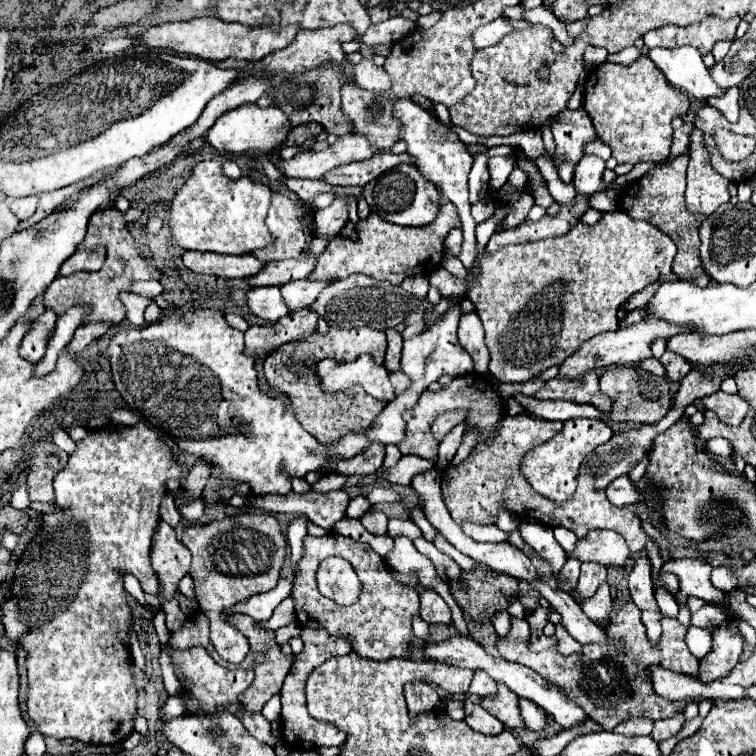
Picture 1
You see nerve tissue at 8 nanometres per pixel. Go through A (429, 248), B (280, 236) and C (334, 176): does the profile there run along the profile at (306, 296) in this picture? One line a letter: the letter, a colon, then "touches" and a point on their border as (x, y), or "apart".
A: touches (319, 280)
B: apart
C: apart

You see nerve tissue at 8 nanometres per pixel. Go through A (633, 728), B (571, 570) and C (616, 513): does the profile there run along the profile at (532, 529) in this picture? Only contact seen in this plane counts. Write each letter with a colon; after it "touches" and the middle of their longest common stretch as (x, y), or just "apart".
A: apart
B: touches (561, 567)
C: touches (537, 520)

